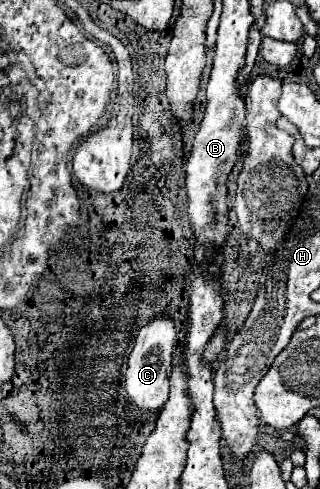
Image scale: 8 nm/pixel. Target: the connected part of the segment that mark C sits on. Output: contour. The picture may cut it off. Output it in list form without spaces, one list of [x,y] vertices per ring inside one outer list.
[[[160,313],[148,325],[144,325],[134,341],[134,347],[128,357],[127,368],[124,365],[124,395],[128,397],[128,409],[135,406],[143,411],[160,411],[168,399],[170,371],[172,371],[172,351],[176,343],[174,321]]]

